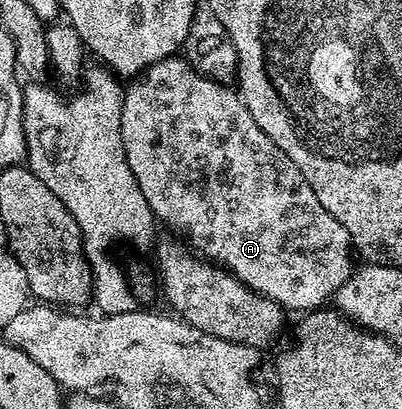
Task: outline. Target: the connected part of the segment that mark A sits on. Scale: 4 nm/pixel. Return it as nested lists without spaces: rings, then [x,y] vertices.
[[[182,56],[166,57],[157,63],[153,63],[147,68],[147,72],[134,78],[123,90],[123,106],[121,107],[121,139],[125,147],[125,159],[129,163],[129,171],[137,179],[141,187],[141,195],[149,203],[149,207],[154,211],[156,218],[167,225],[176,225],[182,236],[189,242],[190,248],[196,254],[202,255],[206,260],[216,264],[221,269],[226,269],[232,273],[239,281],[244,281],[255,293],[260,293],[262,297],[273,299],[284,310],[303,309],[299,311],[310,311],[326,306],[332,300],[335,292],[350,279],[353,272],[351,257],[353,258],[353,246],[349,231],[317,203],[317,195],[313,195],[313,187],[301,175],[297,163],[257,127],[253,115],[249,115],[249,107],[245,107],[243,98],[230,84],[214,81],[212,77],[201,75]]]

